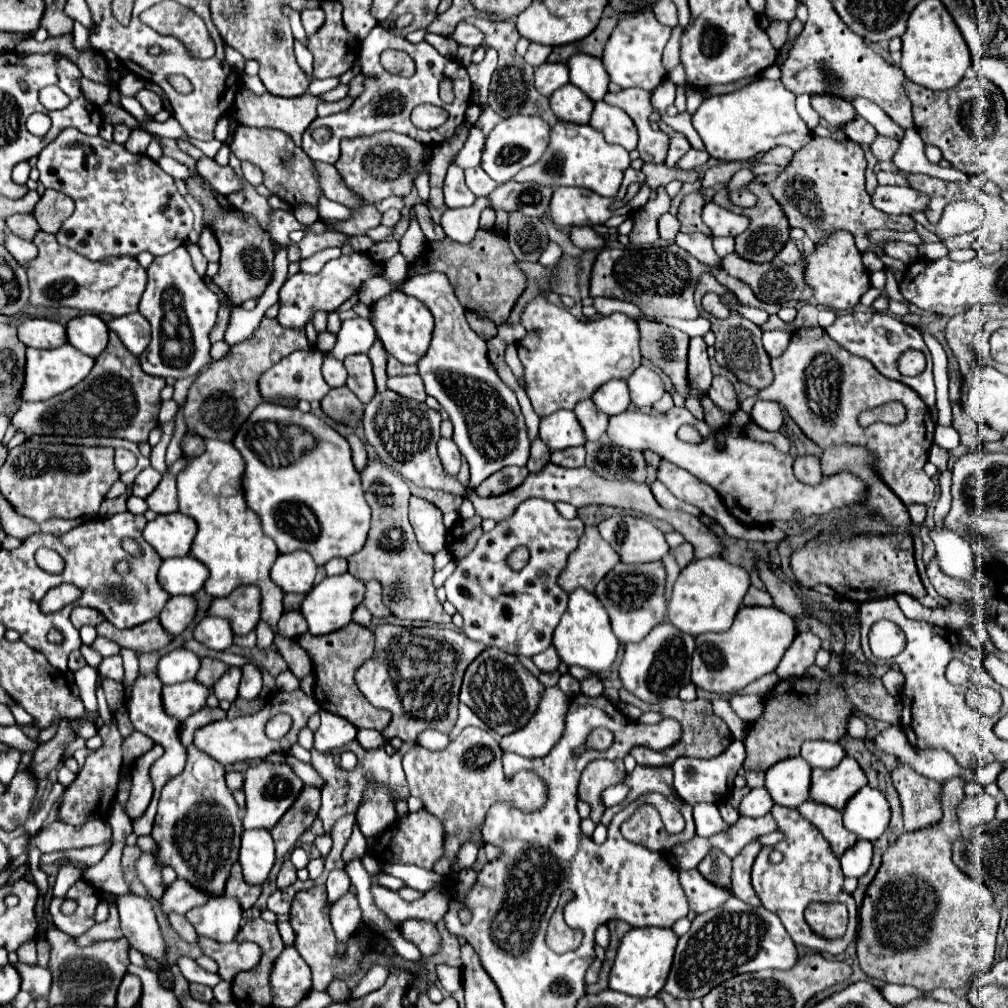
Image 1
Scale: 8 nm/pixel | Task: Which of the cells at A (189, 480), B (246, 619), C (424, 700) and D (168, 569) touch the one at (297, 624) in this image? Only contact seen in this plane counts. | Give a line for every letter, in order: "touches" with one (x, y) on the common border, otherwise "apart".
A: touches (280, 632)
B: apart
C: apart
D: apart

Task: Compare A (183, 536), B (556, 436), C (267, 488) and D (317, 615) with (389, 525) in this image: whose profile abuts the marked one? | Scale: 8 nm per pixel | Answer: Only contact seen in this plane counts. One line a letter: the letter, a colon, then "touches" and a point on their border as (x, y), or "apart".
A: apart
B: apart
C: touches (370, 516)
D: touches (356, 577)

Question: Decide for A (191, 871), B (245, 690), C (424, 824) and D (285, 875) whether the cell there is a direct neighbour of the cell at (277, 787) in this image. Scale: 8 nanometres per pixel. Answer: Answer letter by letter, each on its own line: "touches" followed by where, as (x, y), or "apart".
A: touches (241, 821)
B: apart
C: apart
D: apart

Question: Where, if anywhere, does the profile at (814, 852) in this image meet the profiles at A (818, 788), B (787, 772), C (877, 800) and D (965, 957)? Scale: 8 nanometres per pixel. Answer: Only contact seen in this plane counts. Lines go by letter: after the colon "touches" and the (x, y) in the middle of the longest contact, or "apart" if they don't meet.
A: apart
B: touches (785, 807)
C: apart
D: touches (857, 929)

